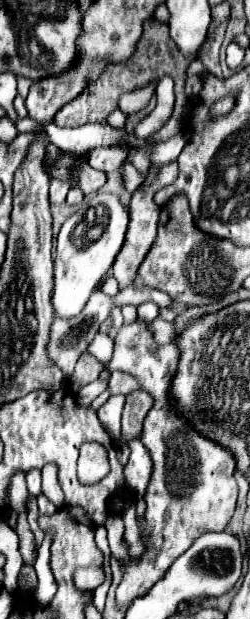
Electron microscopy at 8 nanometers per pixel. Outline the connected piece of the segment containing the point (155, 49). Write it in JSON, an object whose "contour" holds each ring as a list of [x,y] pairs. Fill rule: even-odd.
{"contour":[[[149,18],[143,24],[143,34],[141,34],[141,40],[137,42],[137,52],[129,60],[125,60],[125,64],[109,64],[101,72],[101,76],[93,84],[89,84],[85,88],[85,92],[81,92],[75,100],[71,100],[69,104],[65,104],[65,108],[61,108],[57,112],[57,116],[53,118],[53,122],[57,126],[61,126],[61,128],[75,128],[75,126],[83,126],[87,122],[105,122],[105,118],[117,108],[117,100],[119,100],[121,94],[131,92],[135,88],[143,88],[143,86],[147,86],[151,82],[159,82],[163,76],[171,76],[173,82],[175,82],[175,108],[173,108],[173,114],[171,114],[171,118],[167,120],[167,124],[157,134],[153,134],[153,136],[147,138],[147,146],[139,148],[137,156],[131,160],[133,166],[139,172],[149,172],[149,168],[151,168],[149,146],[157,144],[157,142],[165,142],[171,136],[175,136],[177,132],[181,132],[183,118],[187,116],[189,104],[187,104],[187,98],[185,98],[185,70],[191,64],[191,60],[193,58],[181,54],[179,48],[175,44],[171,44],[171,36],[167,32],[167,24],[161,24],[159,20]]]}

